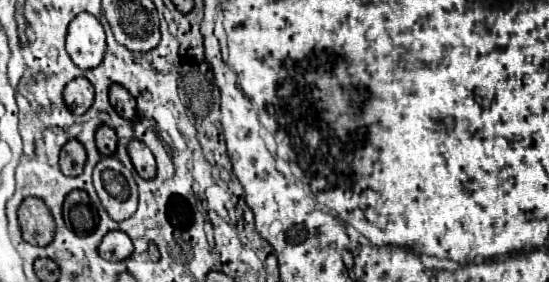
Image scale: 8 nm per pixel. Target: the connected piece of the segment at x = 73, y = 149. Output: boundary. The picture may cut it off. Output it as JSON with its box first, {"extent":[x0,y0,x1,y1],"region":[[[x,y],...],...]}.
{"extent":[60,140,86,176],"region":[[[68,140],[60,152],[60,168],[66,176],[78,176],[86,162],[86,150],[78,140]]]}

